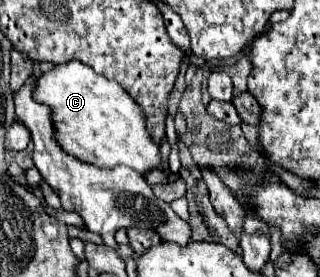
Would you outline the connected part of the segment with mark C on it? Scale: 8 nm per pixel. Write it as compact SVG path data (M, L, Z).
M78 60L56 64L36 80L32 98L52 110L54 140L66 154L100 168L124 164L140 174L162 166L160 150L144 128L140 106L122 90L122 86L96 74L90 66Z

